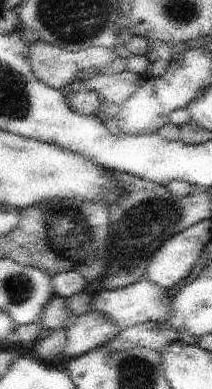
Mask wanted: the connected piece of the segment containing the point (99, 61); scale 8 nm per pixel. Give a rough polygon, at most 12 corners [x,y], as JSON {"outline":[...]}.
{"outline":[[42,39],[29,59],[61,91],[88,68],[109,69],[115,46],[65,51]]}

